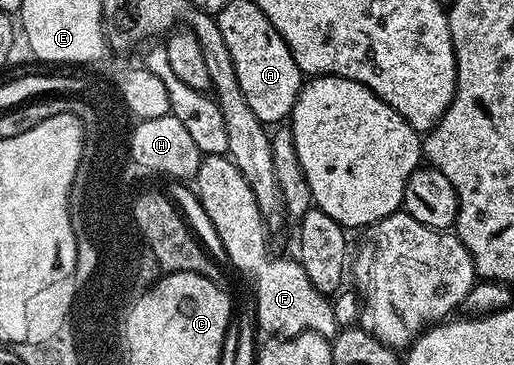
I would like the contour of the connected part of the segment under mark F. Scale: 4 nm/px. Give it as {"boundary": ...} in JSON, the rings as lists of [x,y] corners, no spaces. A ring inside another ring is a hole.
{"boundary":[[[204,155],[197,175],[194,178],[196,191],[200,205],[210,221],[223,251],[226,253],[232,266],[236,267],[242,274],[251,279],[256,295],[256,313],[254,319],[257,328],[266,331],[269,336],[280,339],[289,339],[302,333],[322,334],[325,338],[333,340],[340,328],[340,322],[336,317],[325,294],[316,291],[312,287],[311,280],[308,279],[307,272],[304,271],[301,262],[295,258],[286,259],[284,257],[274,258],[268,254],[265,233],[268,233],[268,226],[263,219],[259,204],[256,203],[256,195],[253,194],[247,180],[244,179],[242,172],[234,165],[229,156]]]}

